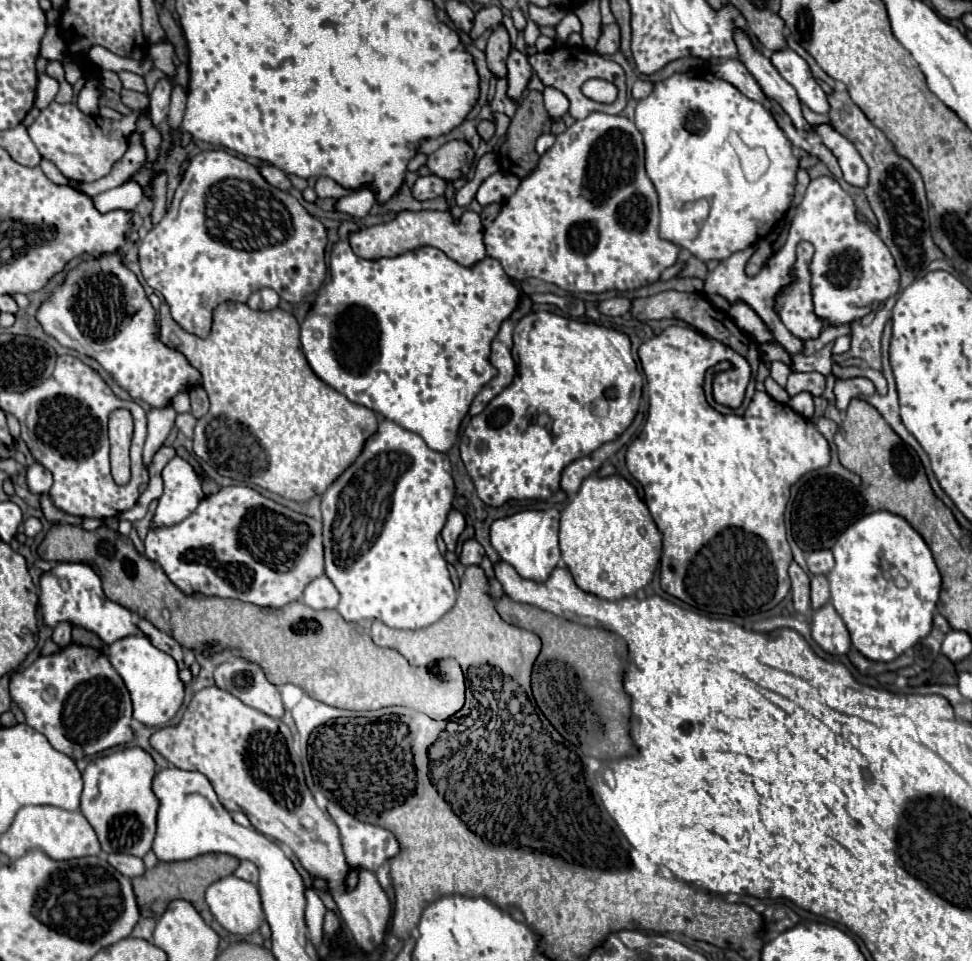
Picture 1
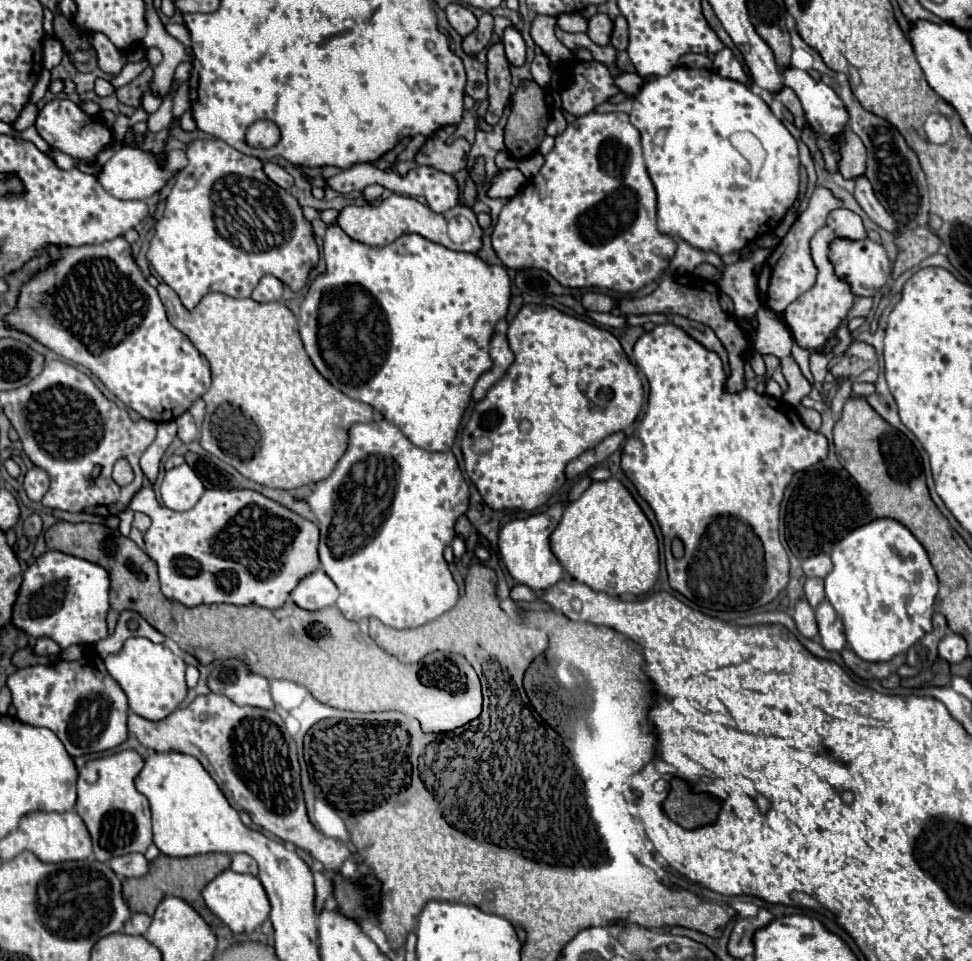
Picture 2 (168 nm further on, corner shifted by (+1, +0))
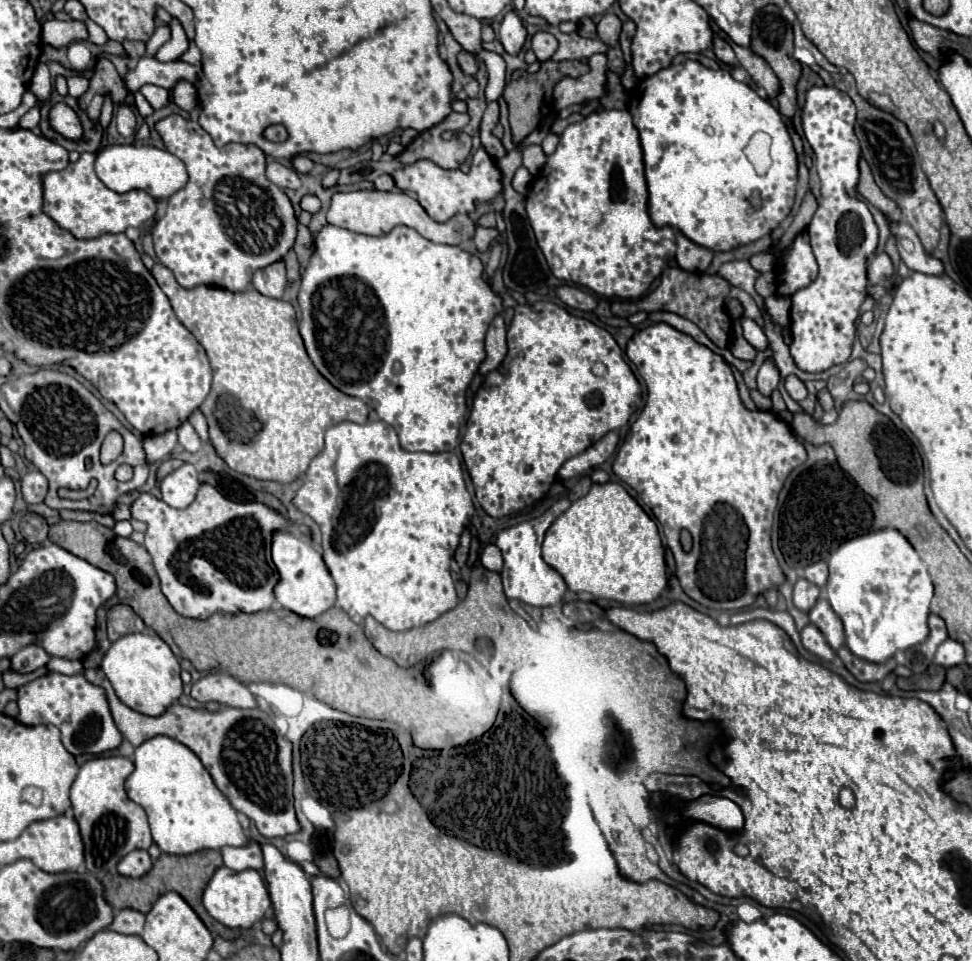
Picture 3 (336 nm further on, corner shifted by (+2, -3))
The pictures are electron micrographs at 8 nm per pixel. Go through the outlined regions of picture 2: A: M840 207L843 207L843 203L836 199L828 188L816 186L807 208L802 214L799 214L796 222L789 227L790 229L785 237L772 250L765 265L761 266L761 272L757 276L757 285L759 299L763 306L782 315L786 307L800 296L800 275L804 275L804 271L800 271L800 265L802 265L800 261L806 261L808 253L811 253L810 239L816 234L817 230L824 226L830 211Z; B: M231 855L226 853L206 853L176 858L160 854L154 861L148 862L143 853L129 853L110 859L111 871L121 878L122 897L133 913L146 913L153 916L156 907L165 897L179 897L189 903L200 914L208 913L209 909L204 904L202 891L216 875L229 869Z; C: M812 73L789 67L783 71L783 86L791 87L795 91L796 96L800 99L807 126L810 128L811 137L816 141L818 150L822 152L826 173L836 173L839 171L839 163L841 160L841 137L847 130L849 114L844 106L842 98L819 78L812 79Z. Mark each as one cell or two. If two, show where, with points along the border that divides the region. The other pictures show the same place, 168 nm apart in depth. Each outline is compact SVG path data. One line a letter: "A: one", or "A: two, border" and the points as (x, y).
A: one
B: two, border (149, 863), (148, 869), (141, 876), (121, 878)
C: one

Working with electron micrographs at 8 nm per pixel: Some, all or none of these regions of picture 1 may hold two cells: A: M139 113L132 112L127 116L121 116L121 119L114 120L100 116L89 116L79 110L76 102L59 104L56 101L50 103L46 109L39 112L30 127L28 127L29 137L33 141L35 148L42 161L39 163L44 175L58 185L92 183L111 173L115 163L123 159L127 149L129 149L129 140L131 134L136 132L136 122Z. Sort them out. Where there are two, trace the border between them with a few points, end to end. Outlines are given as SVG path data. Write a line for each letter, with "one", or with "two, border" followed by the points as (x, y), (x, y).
A: two, border (42, 158), (50, 160), (71, 183)

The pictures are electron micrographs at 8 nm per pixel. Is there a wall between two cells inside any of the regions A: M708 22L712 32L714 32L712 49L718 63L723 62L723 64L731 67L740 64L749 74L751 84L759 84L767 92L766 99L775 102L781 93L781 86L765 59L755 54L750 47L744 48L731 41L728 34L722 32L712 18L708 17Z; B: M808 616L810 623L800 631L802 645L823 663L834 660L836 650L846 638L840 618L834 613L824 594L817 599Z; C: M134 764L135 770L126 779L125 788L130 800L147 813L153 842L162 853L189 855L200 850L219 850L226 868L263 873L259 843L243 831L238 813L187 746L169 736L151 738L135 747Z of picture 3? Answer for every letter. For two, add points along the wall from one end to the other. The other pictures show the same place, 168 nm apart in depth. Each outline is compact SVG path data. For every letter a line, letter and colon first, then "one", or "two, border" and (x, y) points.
A: two, border (714, 35), (721, 37), (730, 46), (738, 63)
B: two, border (810, 623), (822, 633), (828, 645), (835, 651)
C: two, border (251, 839), (246, 845), (225, 845), (219, 850)

